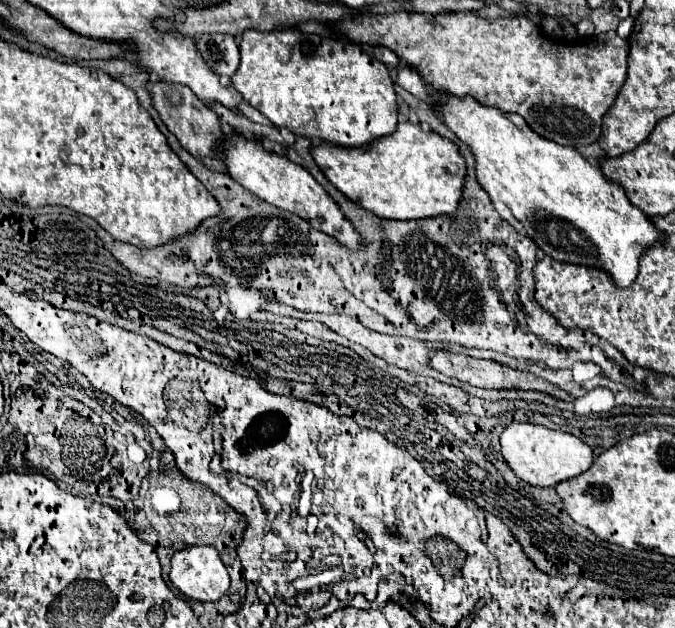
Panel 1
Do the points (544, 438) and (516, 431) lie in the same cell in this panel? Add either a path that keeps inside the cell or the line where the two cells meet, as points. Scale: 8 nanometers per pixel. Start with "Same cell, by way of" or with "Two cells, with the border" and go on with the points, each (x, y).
Same cell, by way of (530, 441)

